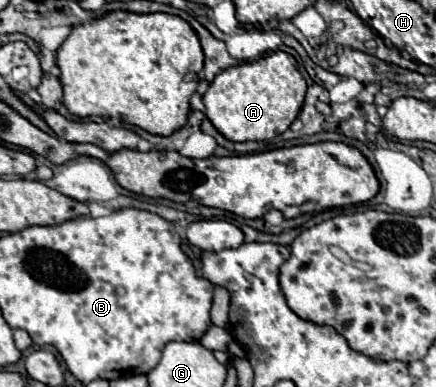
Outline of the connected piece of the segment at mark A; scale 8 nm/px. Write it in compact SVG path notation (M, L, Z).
M274 51L270 55L264 55L250 63L240 63L234 67L224 69L214 77L208 91L202 95L202 103L206 107L206 117L216 127L218 133L222 133L230 141L270 141L276 135L284 133L290 123L298 117L302 103L306 95L306 81L298 71L298 63L292 55L284 51Z

